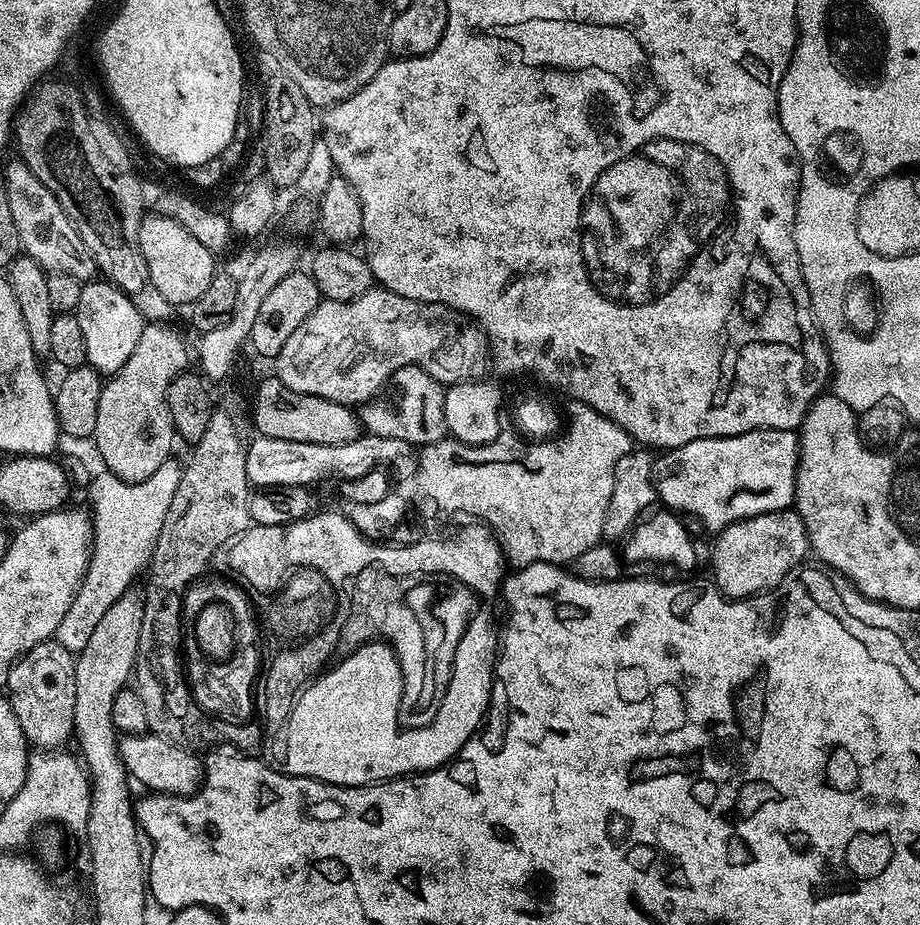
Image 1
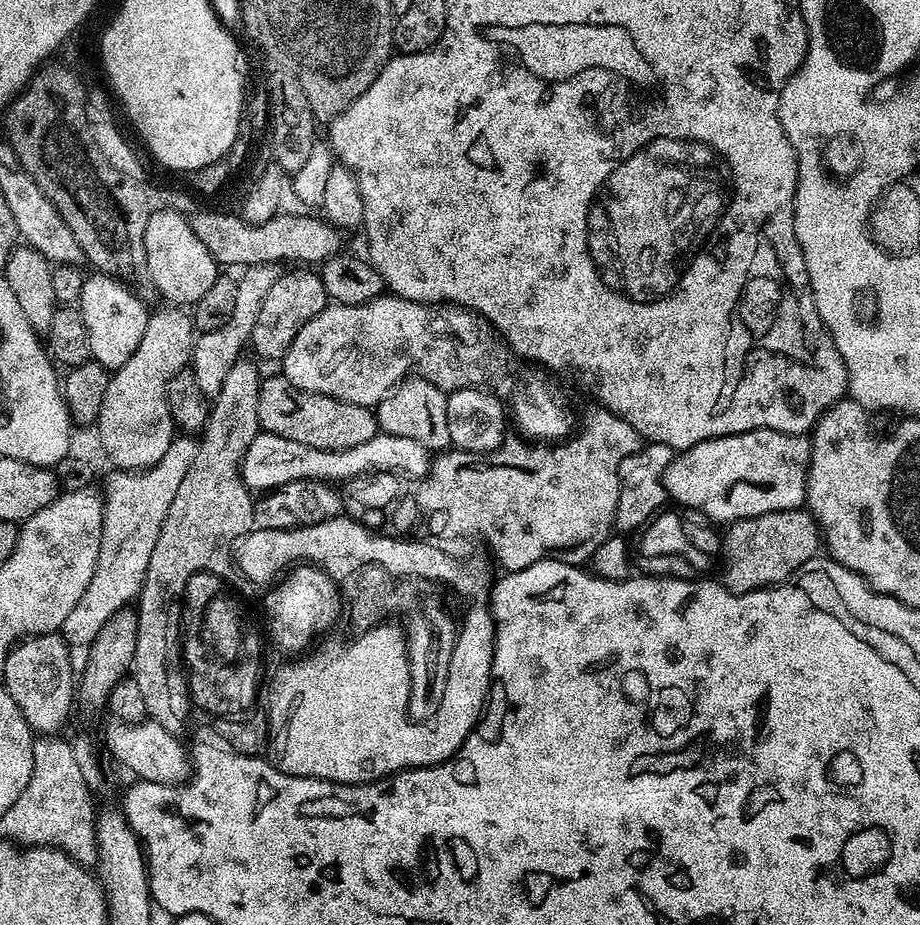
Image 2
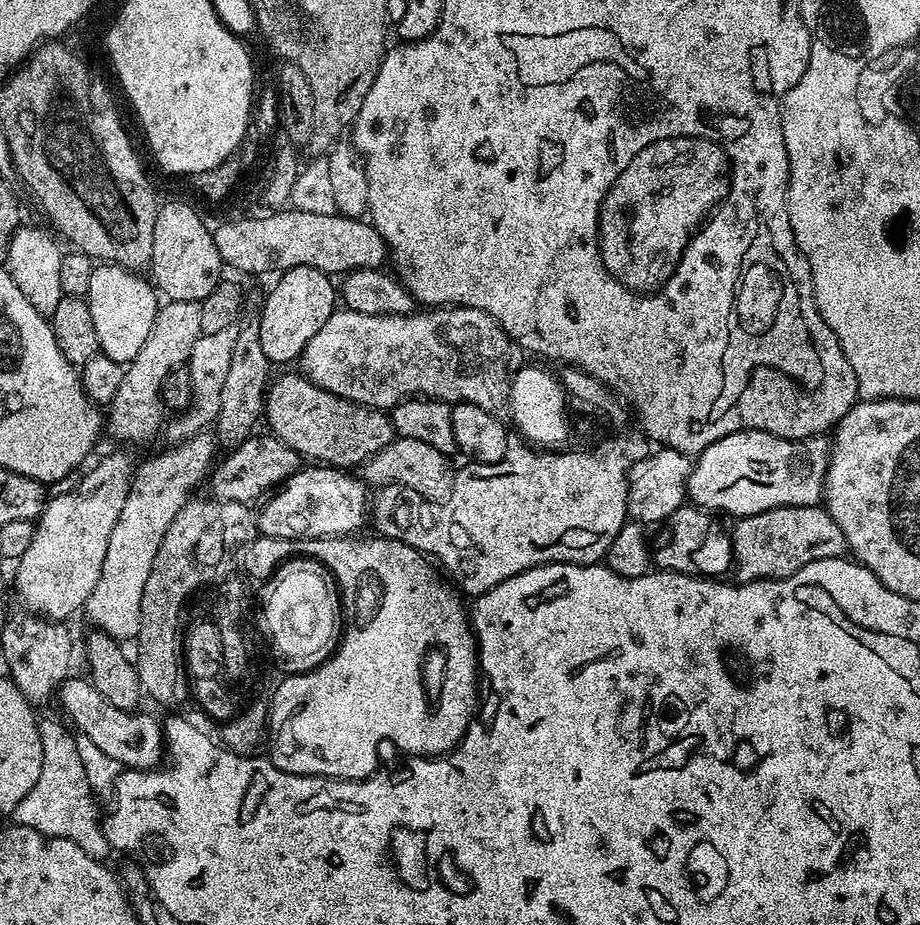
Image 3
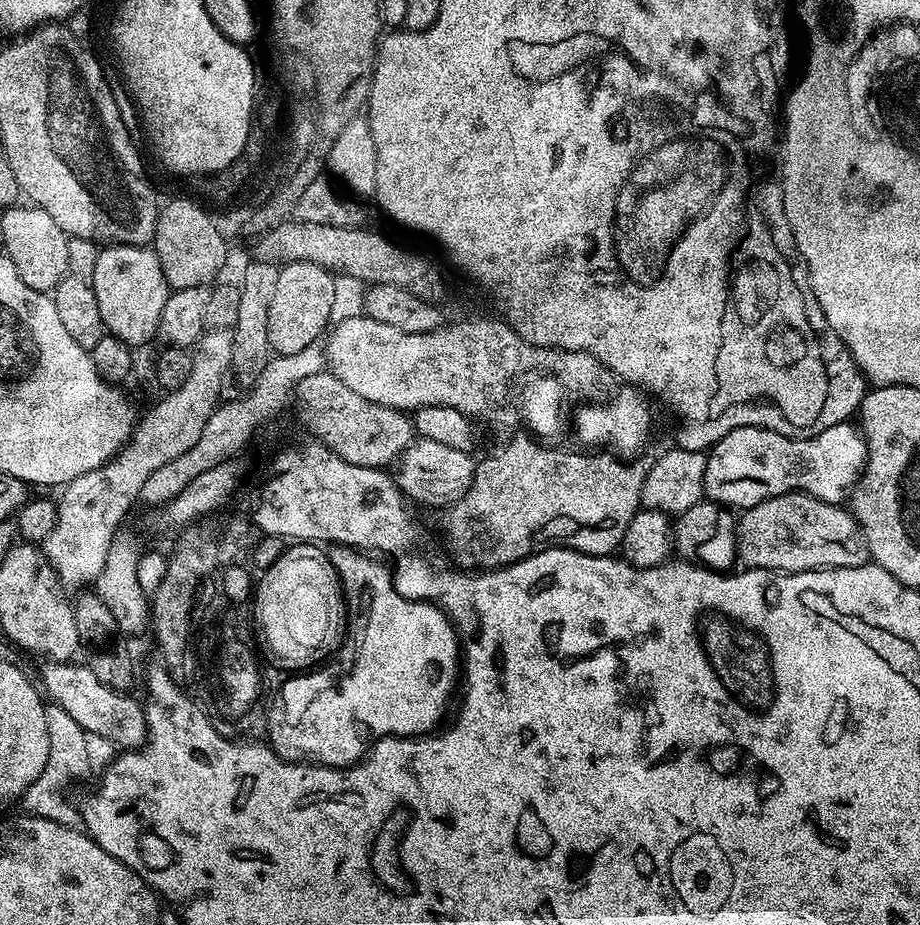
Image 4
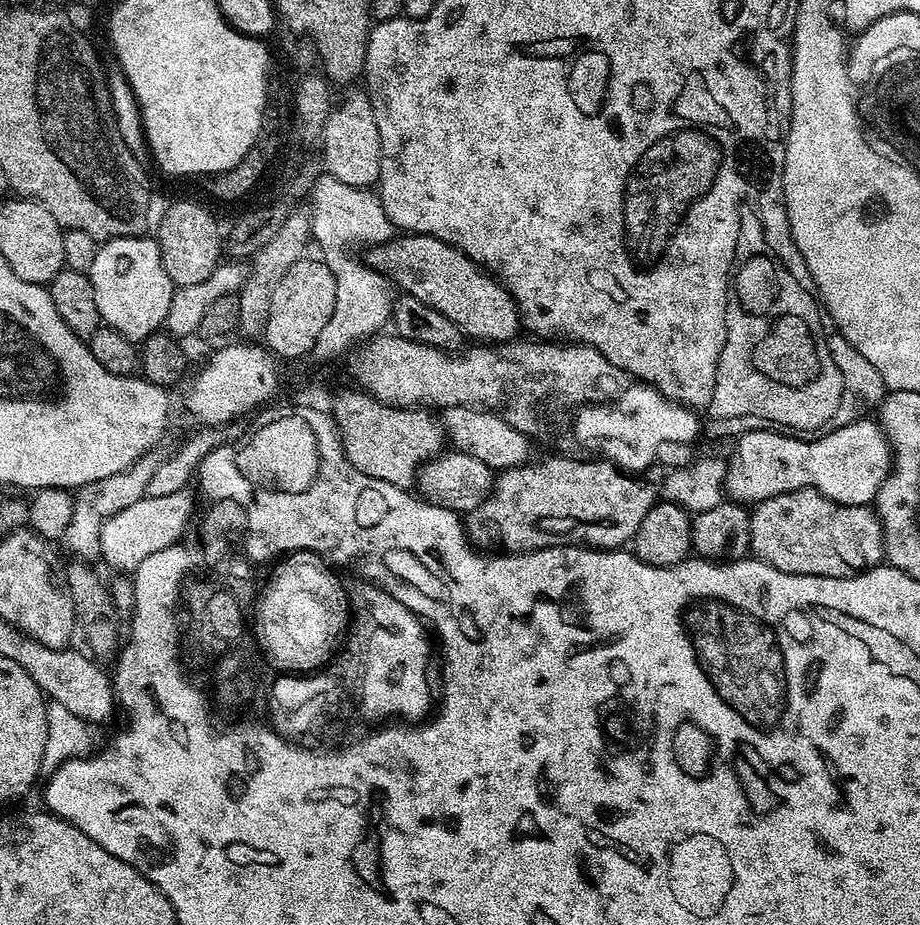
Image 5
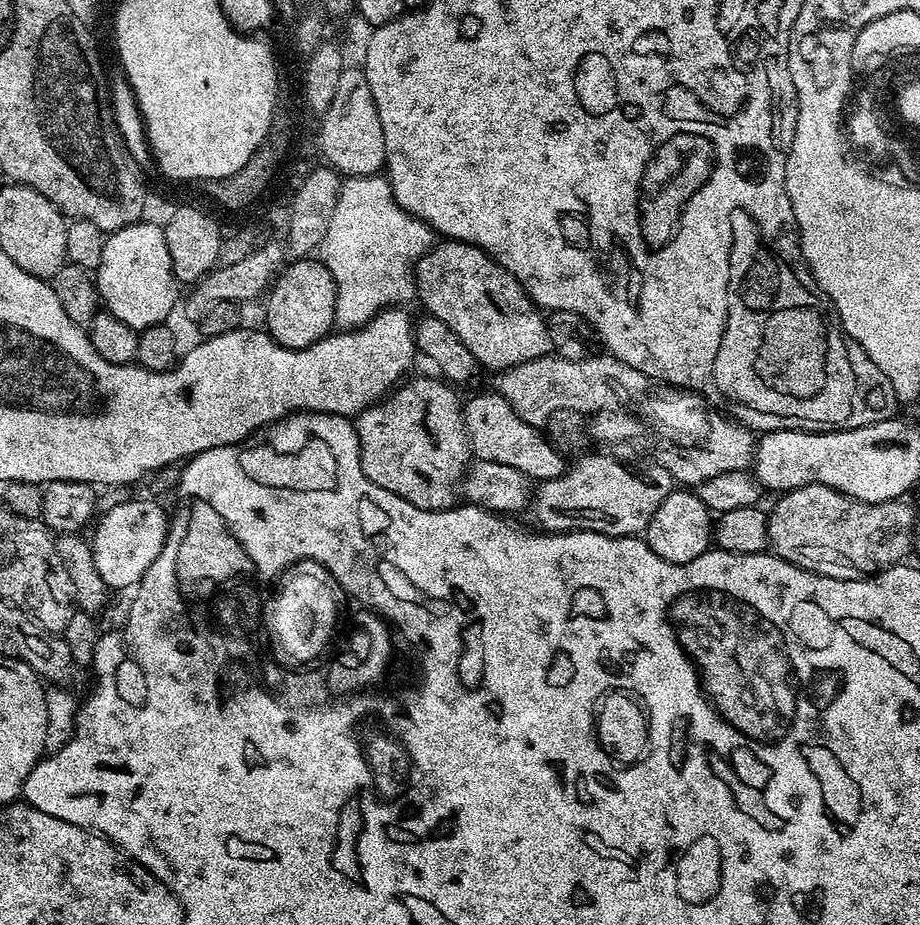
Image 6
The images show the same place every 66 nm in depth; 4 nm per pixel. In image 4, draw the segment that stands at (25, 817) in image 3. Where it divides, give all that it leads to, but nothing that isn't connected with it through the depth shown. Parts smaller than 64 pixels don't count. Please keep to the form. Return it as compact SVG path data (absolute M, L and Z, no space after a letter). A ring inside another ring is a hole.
M54 703L45 705L44 713L46 714L46 732L49 735L49 757L46 758L46 766L43 767L42 774L24 792L20 804L24 806L25 813L72 826L77 823L78 812L74 806L72 808L65 797L64 786L68 785L72 778L89 773L83 741L85 732L78 726L78 722L66 713L66 710L62 710Z

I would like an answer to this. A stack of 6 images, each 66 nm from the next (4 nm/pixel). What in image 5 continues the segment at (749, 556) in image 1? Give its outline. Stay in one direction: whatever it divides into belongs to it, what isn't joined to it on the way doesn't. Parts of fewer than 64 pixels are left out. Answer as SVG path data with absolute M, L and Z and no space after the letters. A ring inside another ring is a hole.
M799 488L793 492L783 492L777 496L771 496L759 501L750 512L750 552L755 559L766 562L778 570L782 570L790 576L859 576L861 572L869 572L871 568L881 567L884 555L884 527L880 525L879 515L871 507L862 504L839 504L830 498L826 498L815 488Z

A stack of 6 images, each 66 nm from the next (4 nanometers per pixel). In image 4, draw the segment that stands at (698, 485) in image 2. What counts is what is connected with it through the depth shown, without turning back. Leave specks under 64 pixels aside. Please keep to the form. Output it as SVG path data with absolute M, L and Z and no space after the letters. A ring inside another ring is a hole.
M845 422L822 430L811 438L793 438L782 432L772 432L759 426L741 426L723 433L720 443L711 449L707 457L704 490L709 501L723 504L733 510L753 508L758 502L766 502L787 492L805 492L819 500L840 504L855 489L865 464L868 462L868 444L857 425Z

